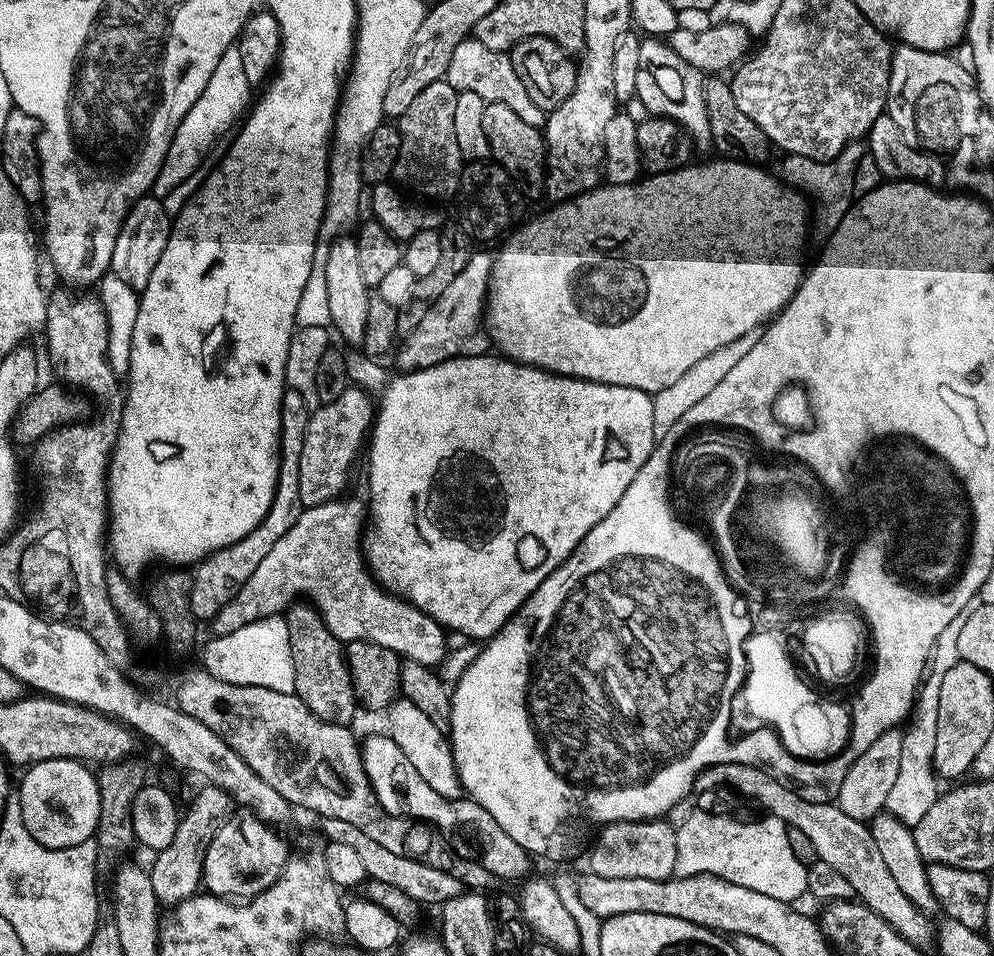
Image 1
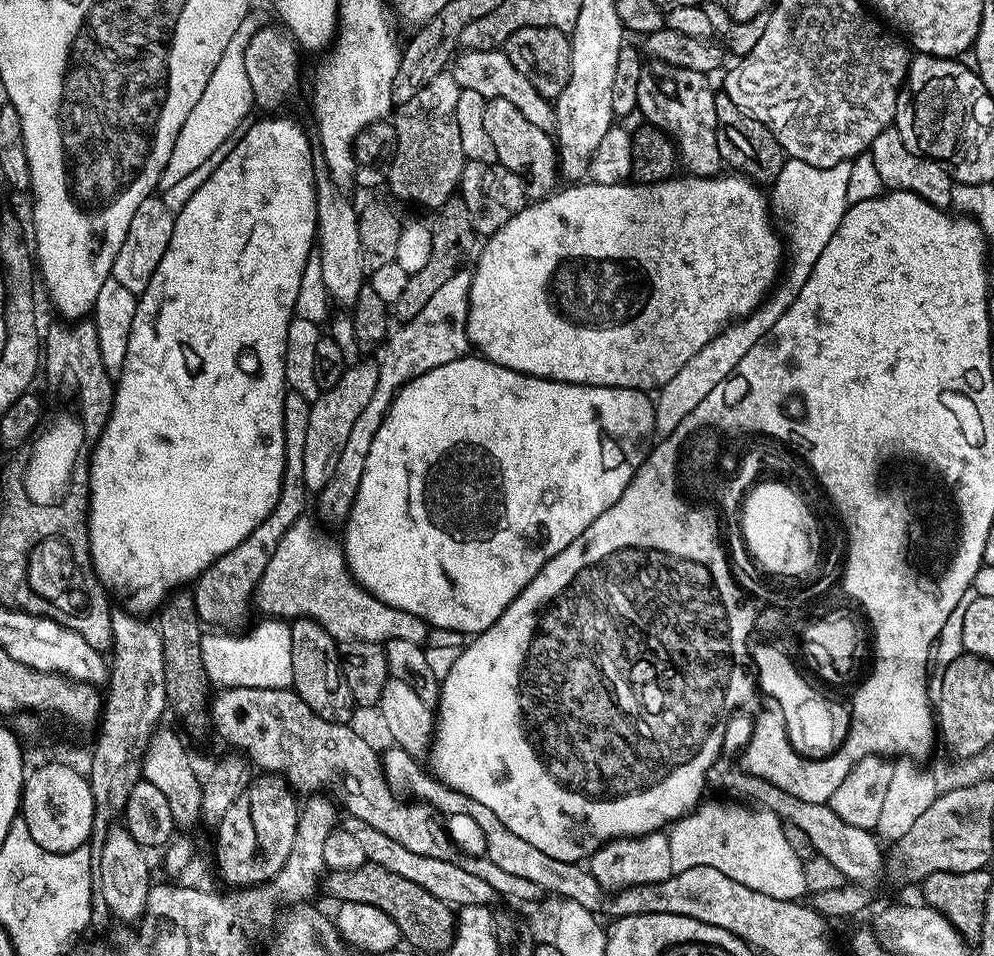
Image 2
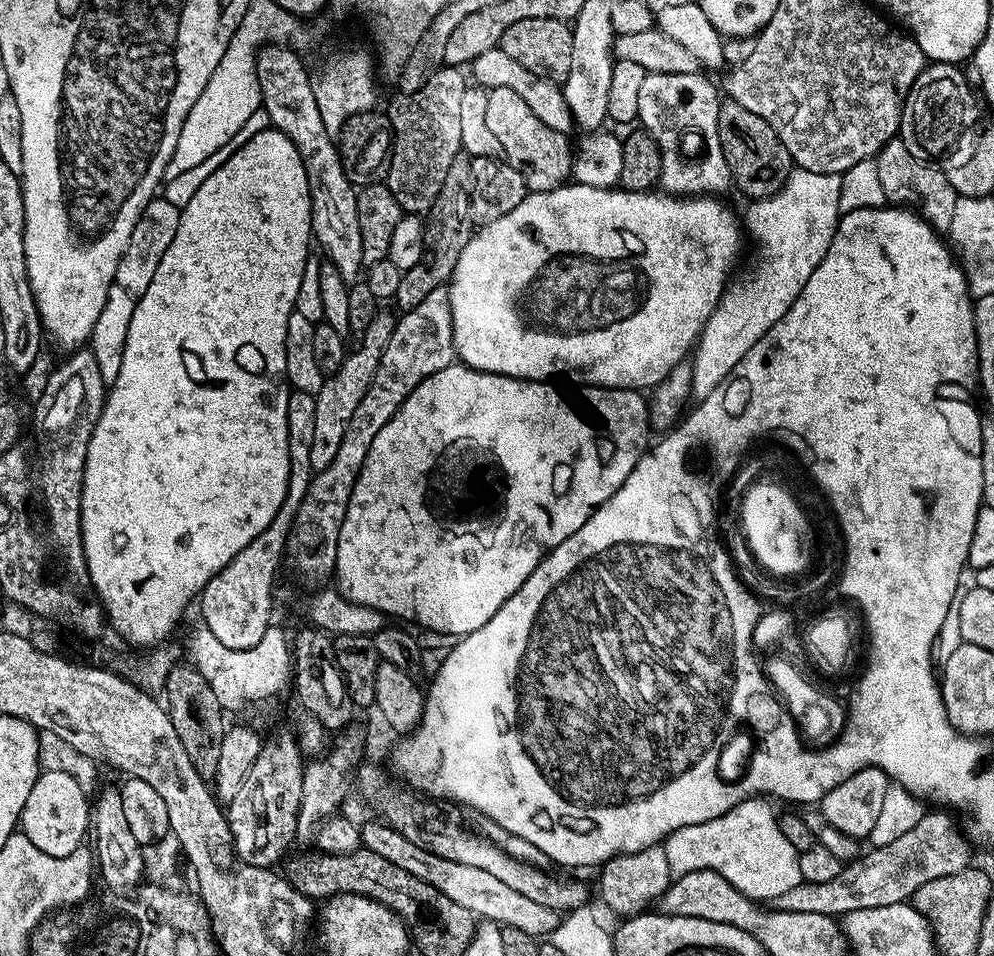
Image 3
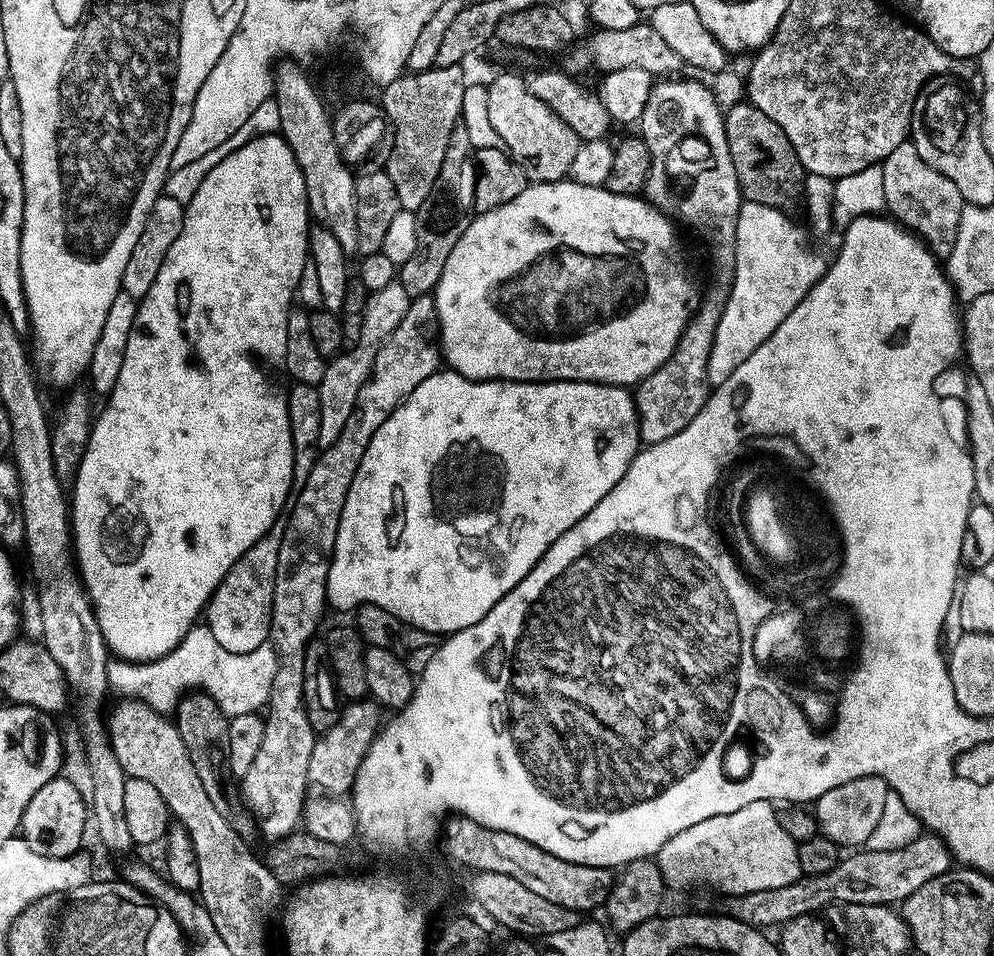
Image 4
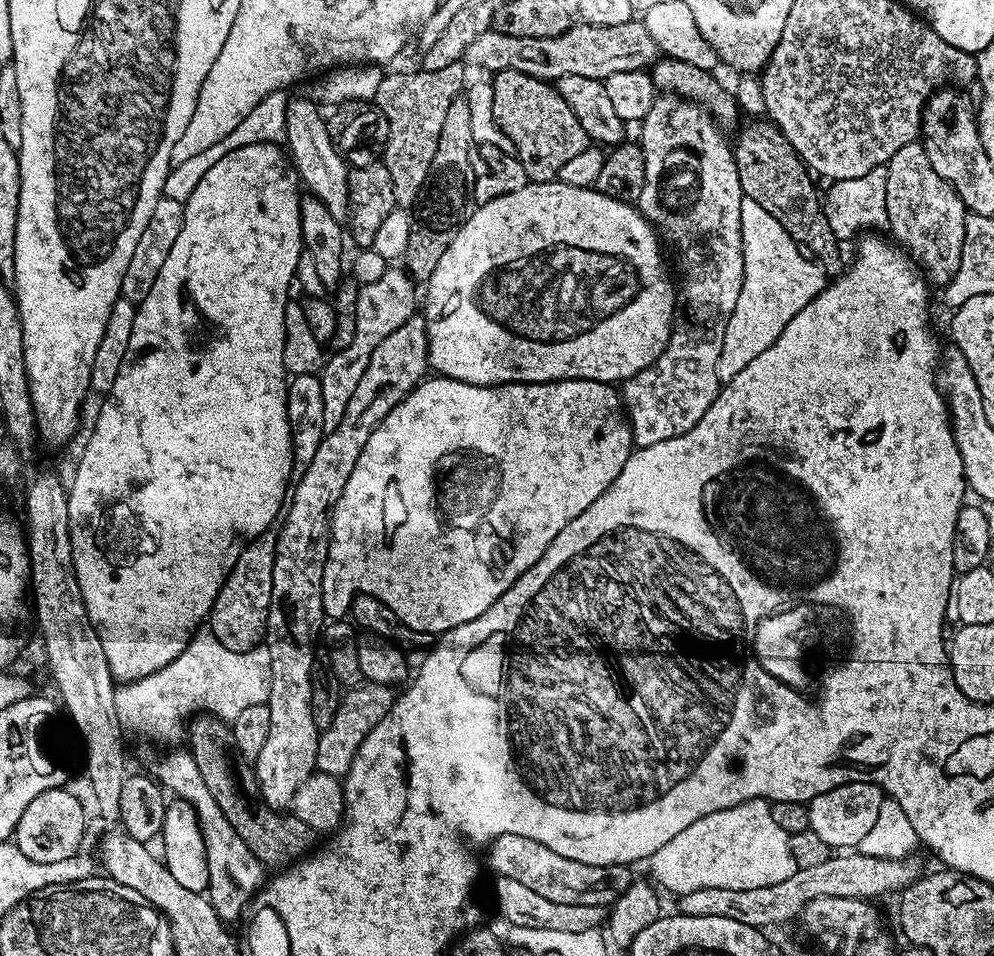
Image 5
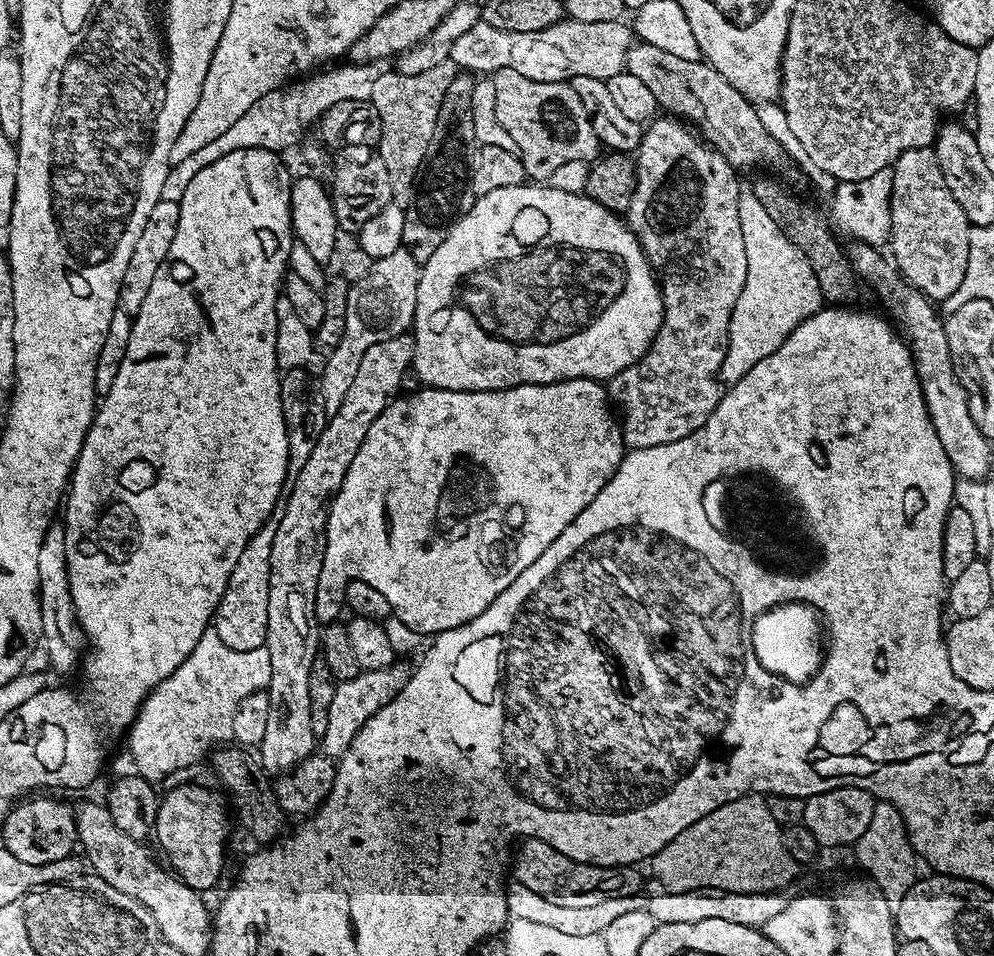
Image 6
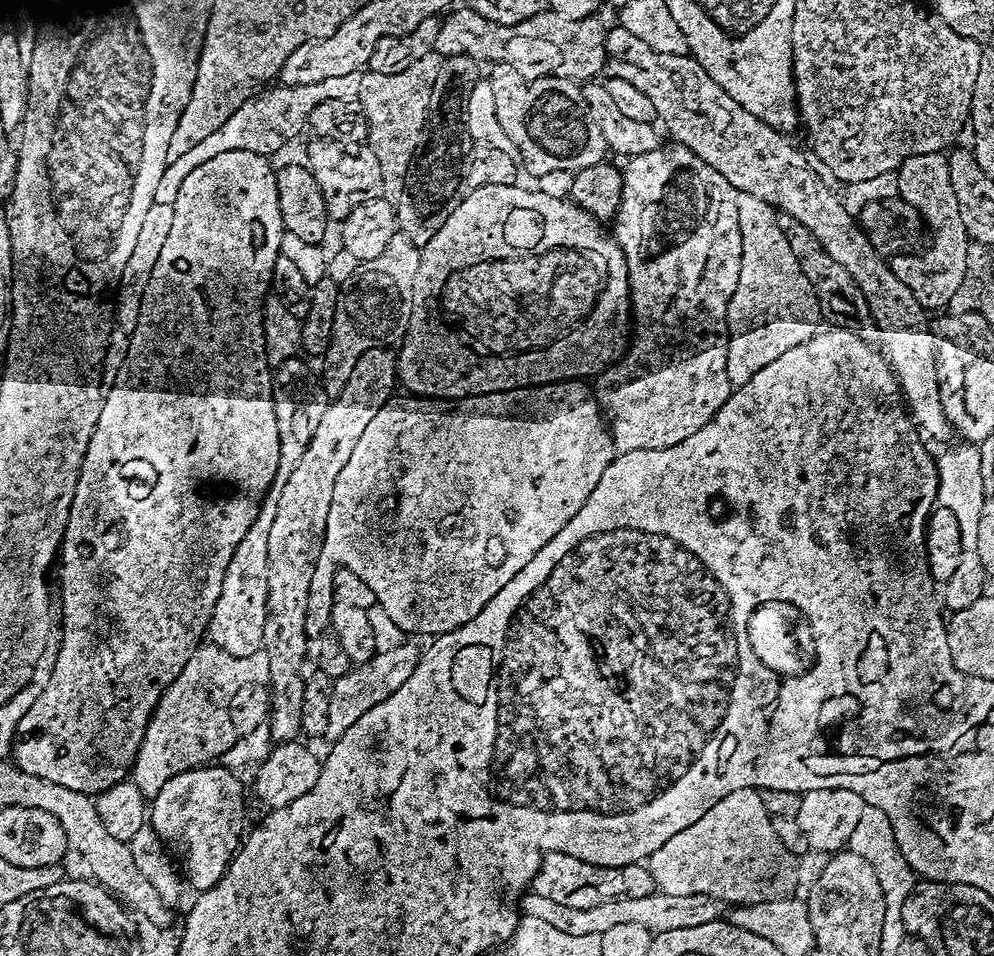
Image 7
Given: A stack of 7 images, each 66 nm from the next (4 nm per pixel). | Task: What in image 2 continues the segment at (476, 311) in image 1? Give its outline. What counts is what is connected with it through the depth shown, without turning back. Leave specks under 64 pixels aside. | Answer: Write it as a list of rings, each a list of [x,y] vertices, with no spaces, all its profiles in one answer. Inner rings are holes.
[[[461,270],[451,276],[426,302],[426,307],[414,318],[403,321],[400,329],[393,331],[383,345],[384,357],[378,360],[380,373],[378,386],[374,386],[374,394],[370,403],[358,414],[358,422],[350,430],[350,438],[342,450],[342,458],[338,458],[338,467],[334,470],[334,478],[326,482],[326,486],[315,497],[320,512],[328,520],[347,521],[348,511],[352,508],[354,498],[358,494],[358,486],[362,482],[362,470],[366,470],[366,454],[370,454],[370,446],[374,442],[374,434],[378,434],[378,426],[388,416],[394,398],[400,388],[406,386],[414,378],[426,374],[426,370],[434,370],[434,366],[446,366],[446,362],[454,362],[458,358],[469,355],[468,338],[468,291],[472,285],[472,273]]]

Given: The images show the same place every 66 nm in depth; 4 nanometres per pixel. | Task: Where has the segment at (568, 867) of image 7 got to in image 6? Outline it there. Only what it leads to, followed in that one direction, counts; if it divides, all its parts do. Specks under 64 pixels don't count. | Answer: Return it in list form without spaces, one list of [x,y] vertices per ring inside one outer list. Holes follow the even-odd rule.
[[[525,839],[520,848],[520,857],[516,860],[515,883],[526,886],[526,890],[534,890],[534,894],[542,894],[546,902],[555,902],[557,906],[595,906],[606,898],[619,896],[640,896],[644,880],[640,877],[640,868],[636,866],[613,866],[611,864],[587,864],[578,862],[566,854],[562,854],[554,846],[541,840]]]

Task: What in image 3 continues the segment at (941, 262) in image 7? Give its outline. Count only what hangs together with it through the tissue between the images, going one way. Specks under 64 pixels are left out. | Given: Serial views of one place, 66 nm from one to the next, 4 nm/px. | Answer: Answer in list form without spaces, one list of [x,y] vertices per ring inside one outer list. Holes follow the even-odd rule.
[[[893,138],[876,153],[874,163],[885,201],[896,206],[907,206],[919,212],[920,217],[937,230],[950,228],[958,194],[954,186],[950,186],[943,170],[933,161],[910,154],[903,140]]]

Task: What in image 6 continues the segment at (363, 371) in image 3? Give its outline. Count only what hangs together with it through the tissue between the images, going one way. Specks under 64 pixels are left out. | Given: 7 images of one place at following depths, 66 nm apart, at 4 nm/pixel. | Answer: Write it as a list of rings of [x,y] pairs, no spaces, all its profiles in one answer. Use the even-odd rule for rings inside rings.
[[[407,247],[386,254],[386,258],[372,261],[370,274],[357,284],[351,285],[346,298],[346,330],[342,342],[326,358],[328,364],[324,373],[318,376],[318,385],[325,398],[325,410],[328,414],[342,406],[346,390],[350,390],[354,377],[358,375],[358,362],[370,346],[386,342],[386,338],[403,336],[411,329],[416,319],[416,299],[420,281],[421,261],[415,260],[408,253]]]

